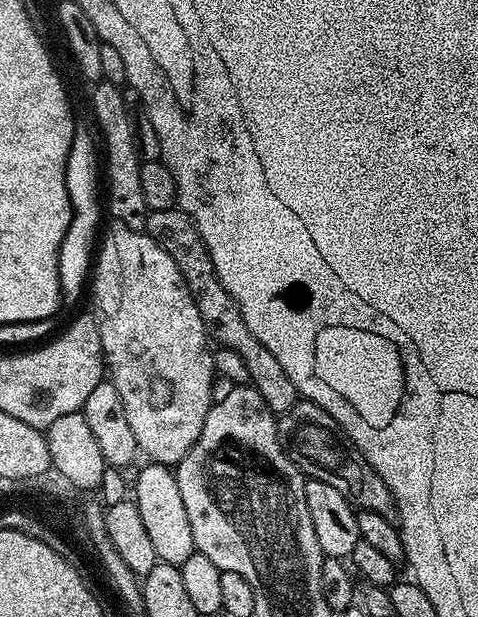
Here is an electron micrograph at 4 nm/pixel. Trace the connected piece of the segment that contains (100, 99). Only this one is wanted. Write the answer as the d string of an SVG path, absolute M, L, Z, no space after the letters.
M101 82L96 85L97 88L93 92L93 112L97 115L97 124L101 127L101 132L105 135L105 148L103 144L103 172L107 177L109 175L109 208L107 204L107 212L114 217L116 223L127 226L136 232L144 229L147 218L149 217L149 207L146 200L143 199L143 185L139 183L139 170L142 166L142 159L137 154L137 147L133 141L134 121L131 119L130 105L125 102L125 93L118 85L108 82Z

